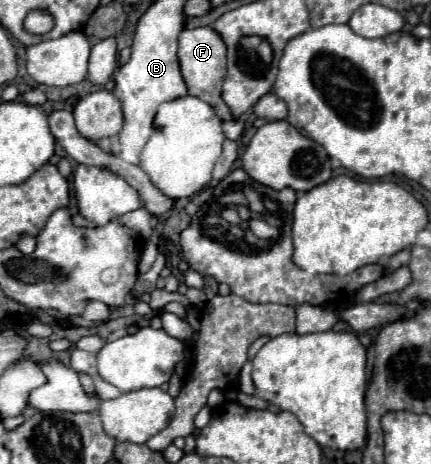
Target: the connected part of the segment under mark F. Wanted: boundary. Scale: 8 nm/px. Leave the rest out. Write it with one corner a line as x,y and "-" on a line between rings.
212,27
184,29
178,37
178,59
188,93
206,101
222,121
232,121
228,105
222,101
222,79
226,73
226,45

